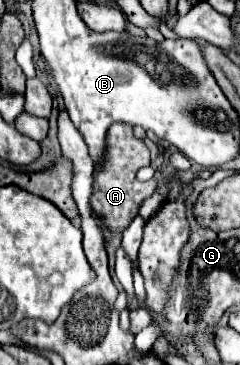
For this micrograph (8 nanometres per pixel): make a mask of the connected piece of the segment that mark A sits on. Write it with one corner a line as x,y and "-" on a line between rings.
115,122
107,134
107,162
99,170
95,170
95,182
93,182
95,186
93,186
93,198
91,198
91,206
95,214
101,216
111,230
123,232
131,224
131,220
137,216
143,200
147,200
155,192
157,188
155,178
147,182
137,180
139,168
149,166
149,162
151,162
149,148
141,138
135,138
133,126

